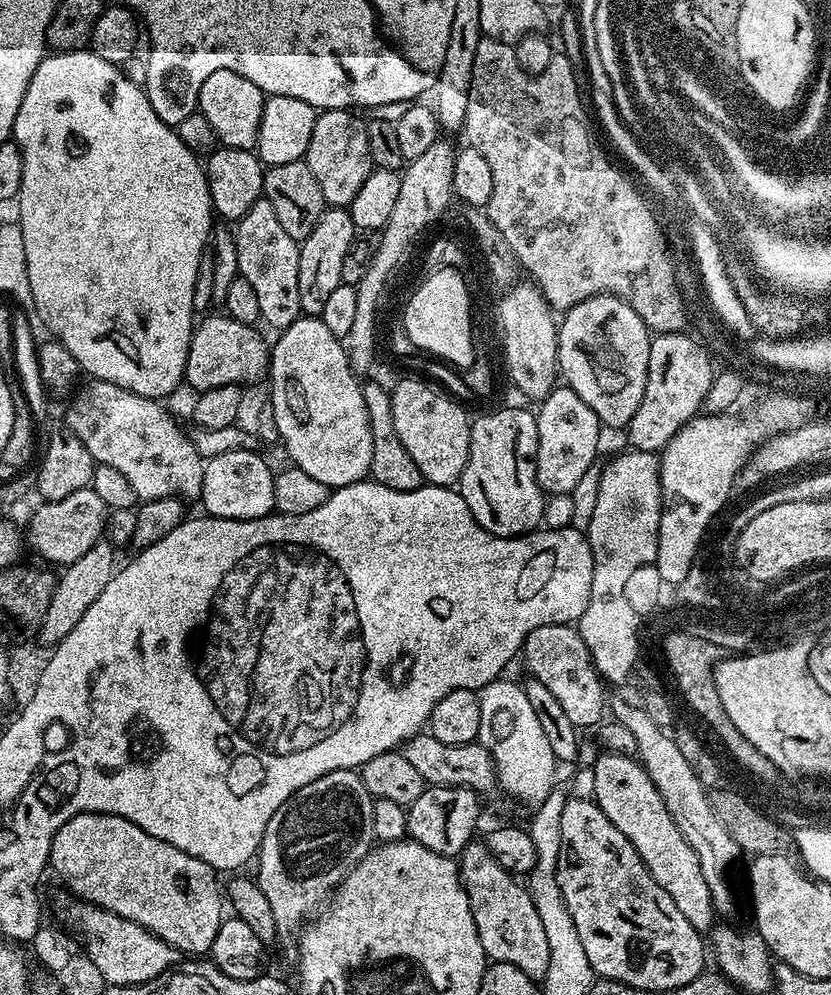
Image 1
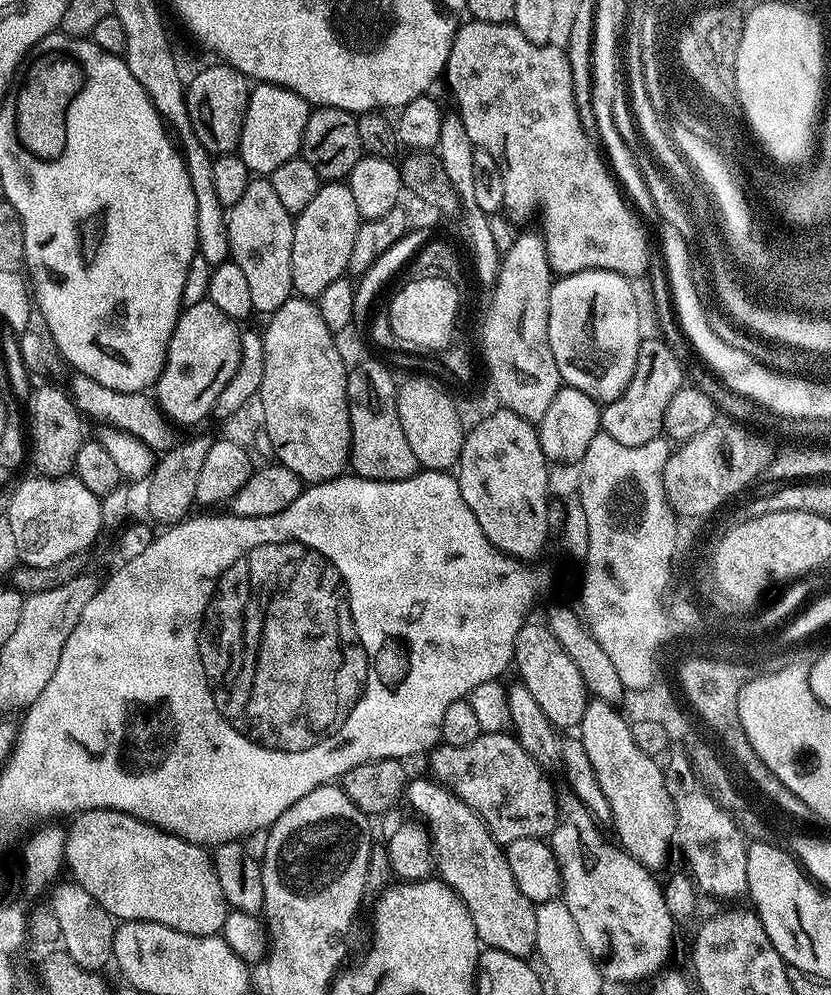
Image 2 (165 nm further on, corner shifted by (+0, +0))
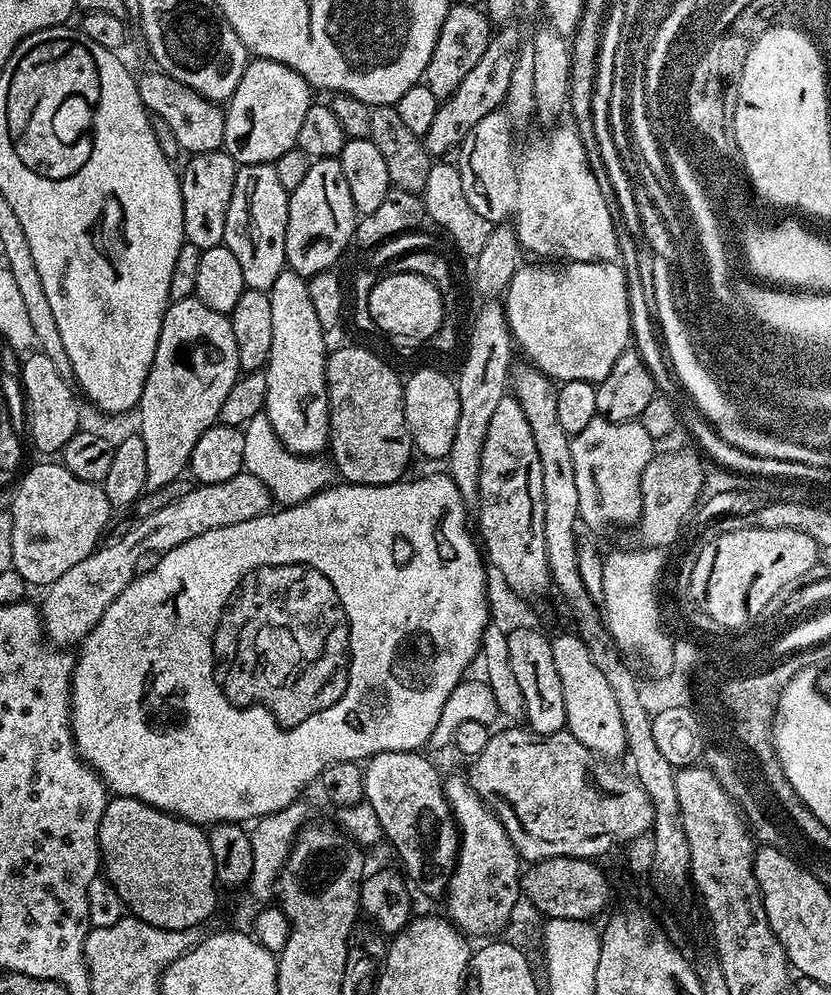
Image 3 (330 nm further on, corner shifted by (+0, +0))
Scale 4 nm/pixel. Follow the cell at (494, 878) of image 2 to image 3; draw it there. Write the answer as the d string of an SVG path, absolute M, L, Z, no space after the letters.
M417 750L369 756L363 765L364 800L378 818L383 839L389 840L393 850L400 855L404 863L403 875L426 895L443 897L446 878L456 867L460 833L444 796L442 775L424 754Z

